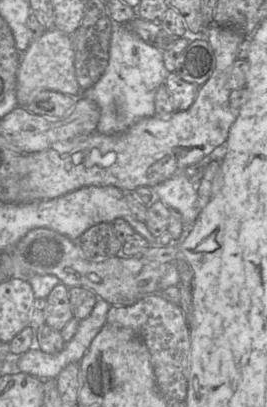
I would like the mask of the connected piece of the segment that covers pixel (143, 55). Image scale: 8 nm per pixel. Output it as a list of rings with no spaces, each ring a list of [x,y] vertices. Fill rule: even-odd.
[[[113,22],[107,67],[98,81],[80,94],[94,101],[100,110],[97,132],[120,134],[139,120],[155,116],[155,94],[169,74],[163,52],[144,42],[127,25]]]

